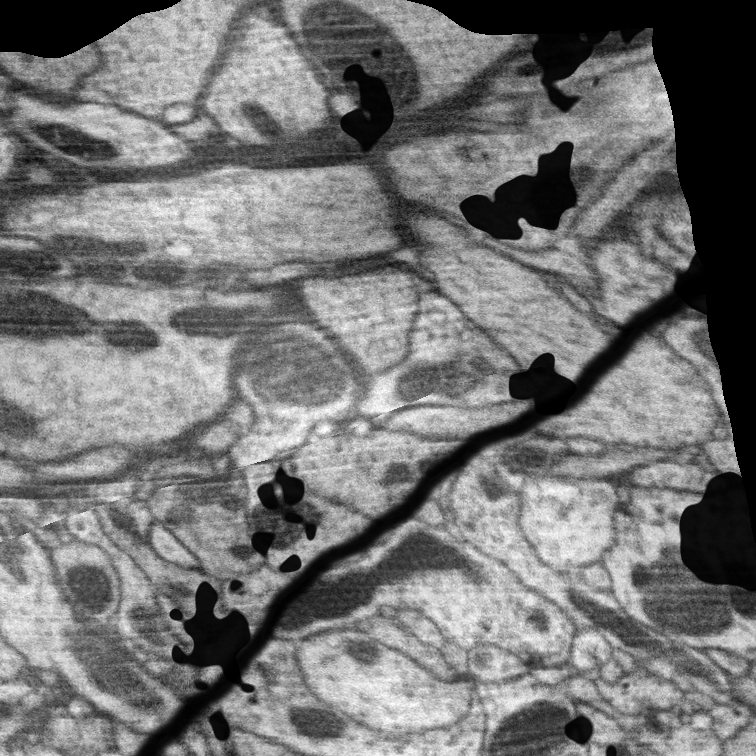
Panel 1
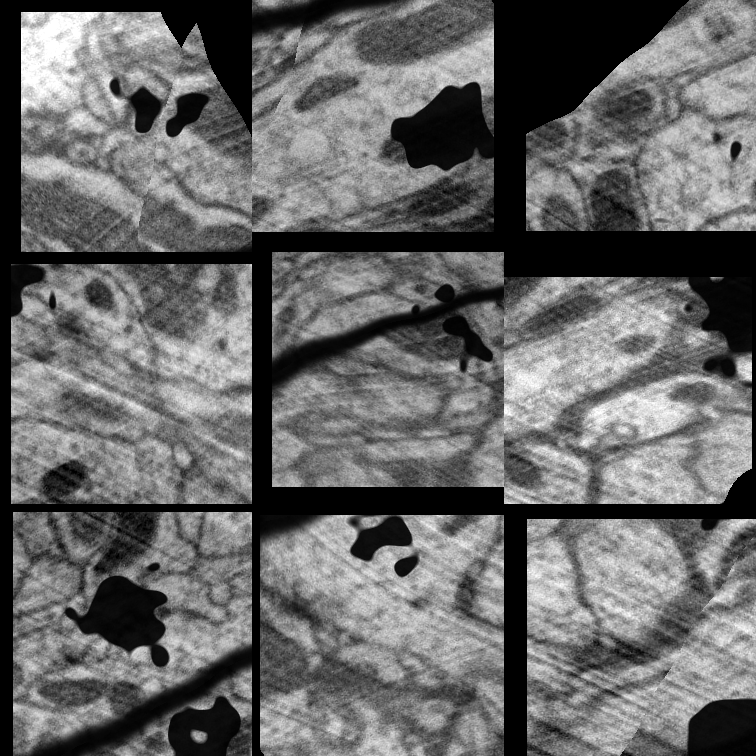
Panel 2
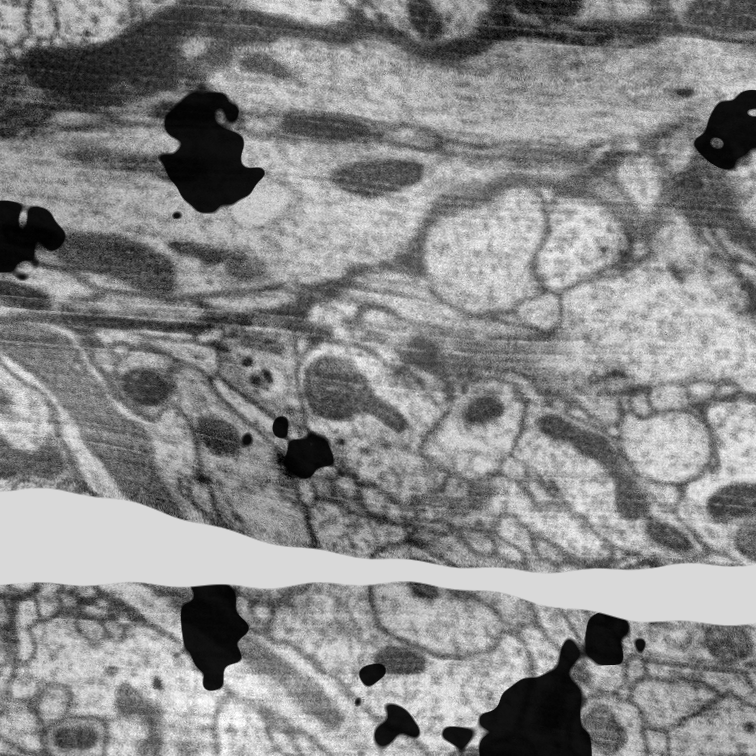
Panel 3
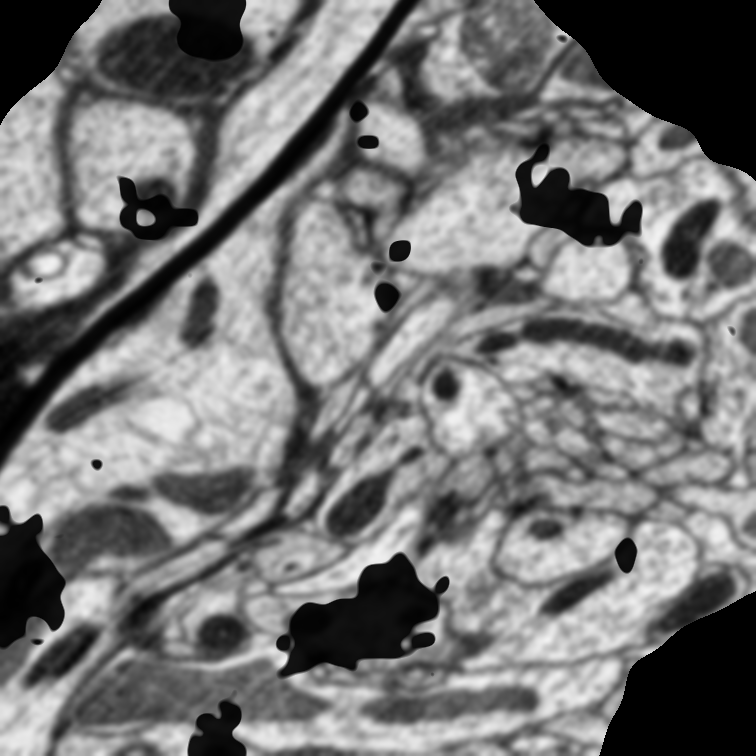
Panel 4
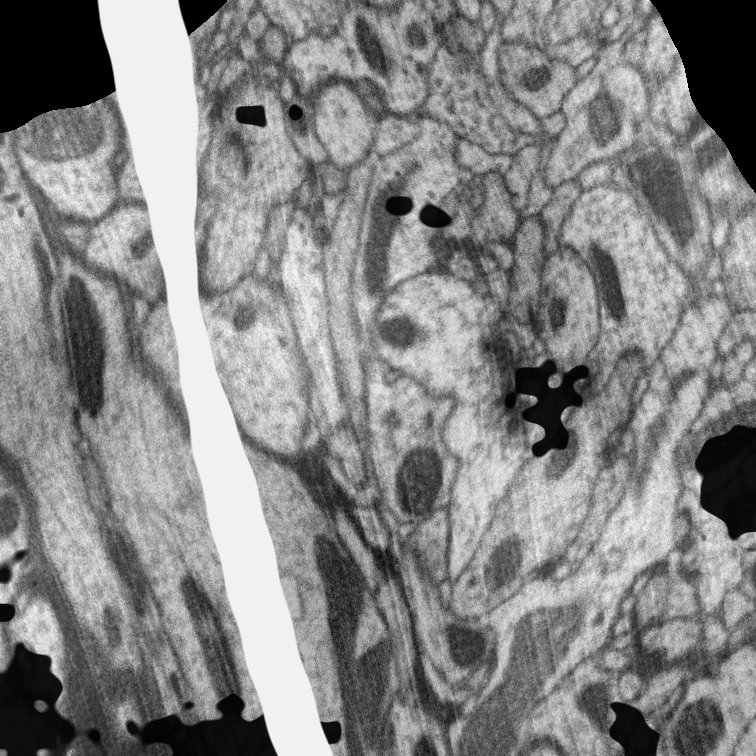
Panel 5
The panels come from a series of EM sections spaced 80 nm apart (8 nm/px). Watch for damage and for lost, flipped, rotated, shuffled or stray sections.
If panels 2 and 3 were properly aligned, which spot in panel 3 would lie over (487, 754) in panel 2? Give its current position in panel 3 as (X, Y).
(682, 114)

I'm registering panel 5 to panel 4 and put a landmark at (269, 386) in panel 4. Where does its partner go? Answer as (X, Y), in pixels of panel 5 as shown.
(267, 484)

